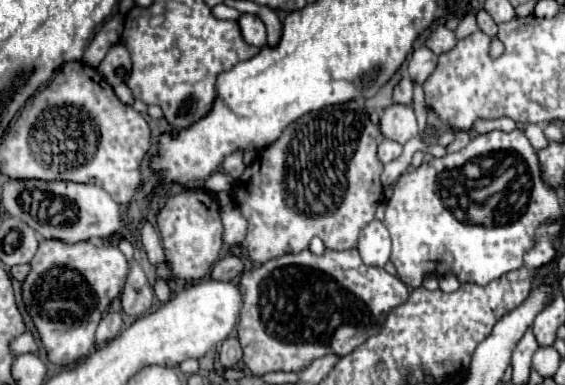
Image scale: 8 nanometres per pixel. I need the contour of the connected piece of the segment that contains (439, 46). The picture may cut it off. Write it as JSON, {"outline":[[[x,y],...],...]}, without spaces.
{"outline":[[[437,25],[431,35],[427,37],[425,45],[435,53],[435,55],[441,55],[443,51],[449,51],[451,47],[455,47],[457,43],[457,37],[453,31],[449,31],[445,25]]]}

